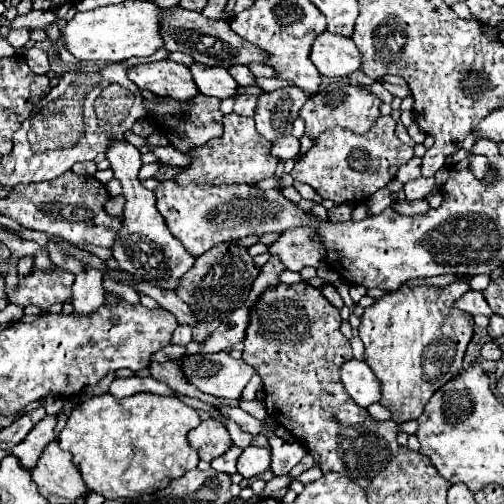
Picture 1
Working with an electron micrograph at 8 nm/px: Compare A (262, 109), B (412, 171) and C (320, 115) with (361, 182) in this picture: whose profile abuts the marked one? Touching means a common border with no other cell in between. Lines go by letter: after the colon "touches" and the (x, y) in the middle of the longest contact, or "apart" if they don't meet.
A: apart
B: touches (401, 166)
C: touches (346, 129)

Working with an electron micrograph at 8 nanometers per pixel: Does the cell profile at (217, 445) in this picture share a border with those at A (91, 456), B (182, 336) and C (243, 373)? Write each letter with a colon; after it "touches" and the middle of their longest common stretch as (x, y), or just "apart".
A: touches (189, 442)
B: apart
C: apart

